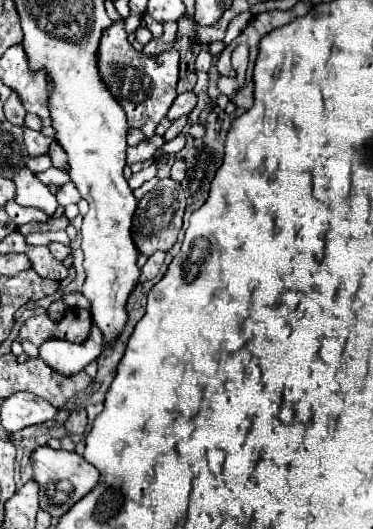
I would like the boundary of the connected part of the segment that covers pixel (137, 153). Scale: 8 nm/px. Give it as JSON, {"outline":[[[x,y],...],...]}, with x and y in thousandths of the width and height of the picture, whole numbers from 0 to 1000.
{"outline":[[[402,259],[402,263],[386,263],[381,270],[370,270],[365,278],[343,278],[343,312],[354,308],[381,308],[391,301],[402,301],[413,293],[413,285],[424,278],[440,274],[440,263],[434,259]]]}

